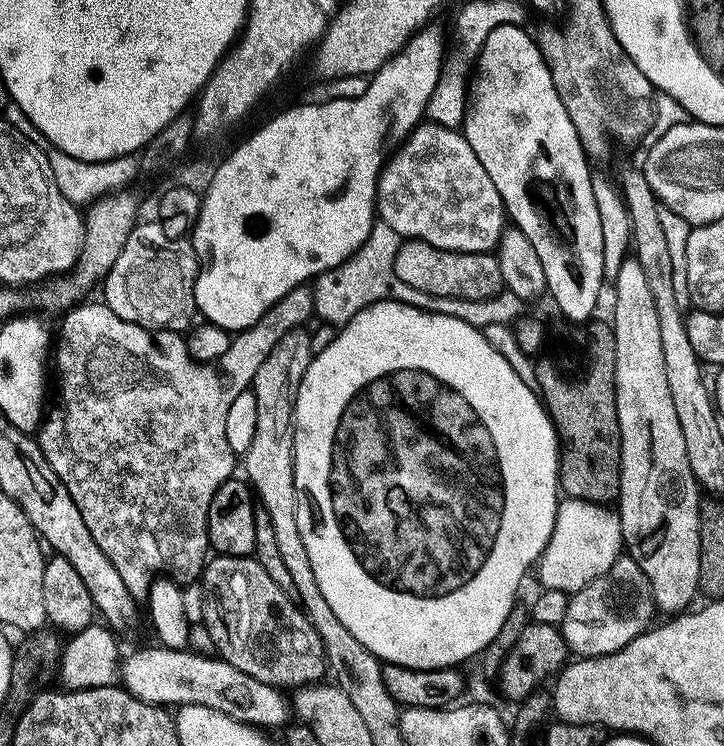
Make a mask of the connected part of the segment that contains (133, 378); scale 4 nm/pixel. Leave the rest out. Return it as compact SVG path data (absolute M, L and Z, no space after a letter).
M301 286L296 288L282 302L275 304L268 313L252 328L239 333L233 339L232 345L226 354L222 355L215 363L197 363L188 349L187 339L179 332L151 332L148 328L138 326L134 322L126 322L114 314L114 310L108 308L107 303L100 304L81 303L71 309L64 320L64 325L58 332L58 343L54 348L54 380L60 383L60 389L56 392L56 405L51 405L46 419L38 429L38 439L42 454L46 454L46 462L54 466L54 474L62 478L66 490L70 490L70 498L82 510L82 518L86 518L86 526L90 526L90 534L94 534L94 542L110 558L114 564L114 570L122 576L122 582L126 584L126 590L130 592L137 602L149 599L149 592L154 581L161 574L167 574L173 581L201 579L206 561L210 556L208 543L208 523L210 522L210 504L218 490L224 483L233 479L238 472L238 456L232 449L232 440L228 437L228 423L232 420L232 407L240 400L243 392L247 393L256 380L258 370L262 370L266 358L274 354L278 342L286 338L286 334L303 329L308 319L316 316L316 294L311 287Z

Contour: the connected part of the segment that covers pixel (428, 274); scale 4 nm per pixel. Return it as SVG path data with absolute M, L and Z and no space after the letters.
M409 239L401 245L395 259L395 274L406 286L421 290L422 294L434 294L434 298L482 302L505 291L502 266L495 255L447 252L420 240Z

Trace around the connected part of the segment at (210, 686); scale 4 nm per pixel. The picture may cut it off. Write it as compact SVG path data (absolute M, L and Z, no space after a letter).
M161 646L132 652L129 656L127 653L122 660L122 687L125 692L147 704L206 706L261 730L283 729L293 719L293 709L289 701L288 704L284 701L285 695L279 689L250 678L250 674L242 674L242 670L230 666L224 660L210 660L206 656L192 650L173 652Z

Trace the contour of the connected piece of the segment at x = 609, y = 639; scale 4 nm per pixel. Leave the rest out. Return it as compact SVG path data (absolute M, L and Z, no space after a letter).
M624 554L611 570L602 574L602 578L590 582L590 586L569 599L562 631L573 657L609 656L618 654L618 650L630 646L630 642L649 631L654 624L652 619L657 616L654 594L646 574L638 562Z

